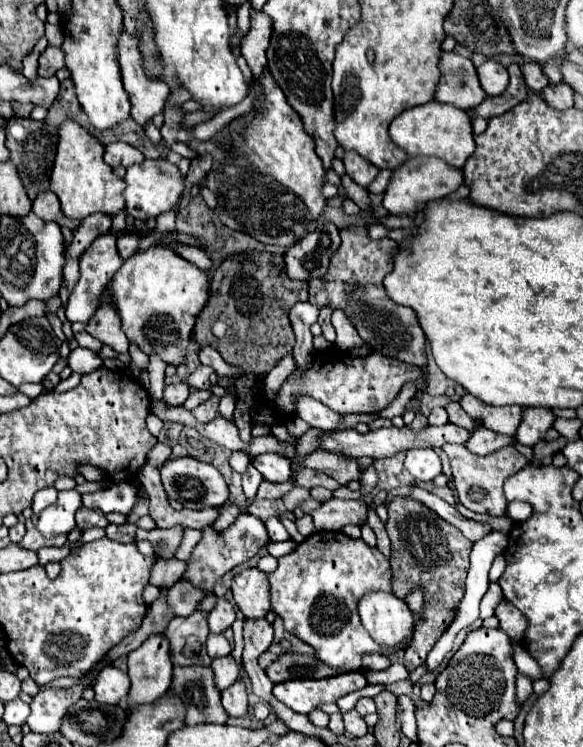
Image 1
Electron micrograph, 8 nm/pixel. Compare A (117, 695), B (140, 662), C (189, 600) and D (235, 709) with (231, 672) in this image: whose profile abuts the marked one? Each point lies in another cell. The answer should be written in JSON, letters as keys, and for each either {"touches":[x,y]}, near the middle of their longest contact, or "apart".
{"A":"apart","B":"apart","C":"apart","D":{"touches":[230,684]}}

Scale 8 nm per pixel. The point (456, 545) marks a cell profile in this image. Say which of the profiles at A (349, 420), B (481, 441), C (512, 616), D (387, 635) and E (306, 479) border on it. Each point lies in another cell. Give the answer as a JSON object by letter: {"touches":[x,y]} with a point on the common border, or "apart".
{"A":"apart","B":"apart","C":"apart","D":{"touches":[412,637]},"E":"apart"}

